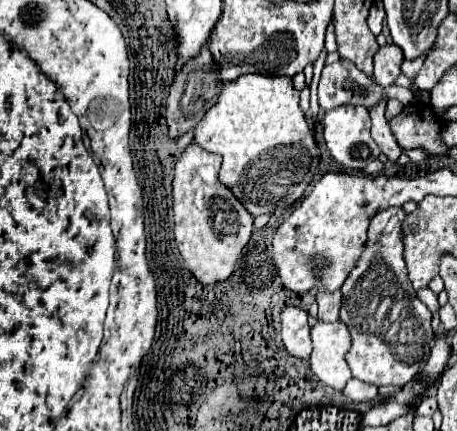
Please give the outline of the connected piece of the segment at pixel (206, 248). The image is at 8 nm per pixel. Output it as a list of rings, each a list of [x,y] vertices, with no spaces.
[[[192,143],[176,161],[172,197],[174,197],[174,235],[176,247],[188,267],[188,271],[204,285],[224,281],[232,275],[236,261],[250,241],[252,215],[246,207],[218,181],[222,157],[206,153]]]

